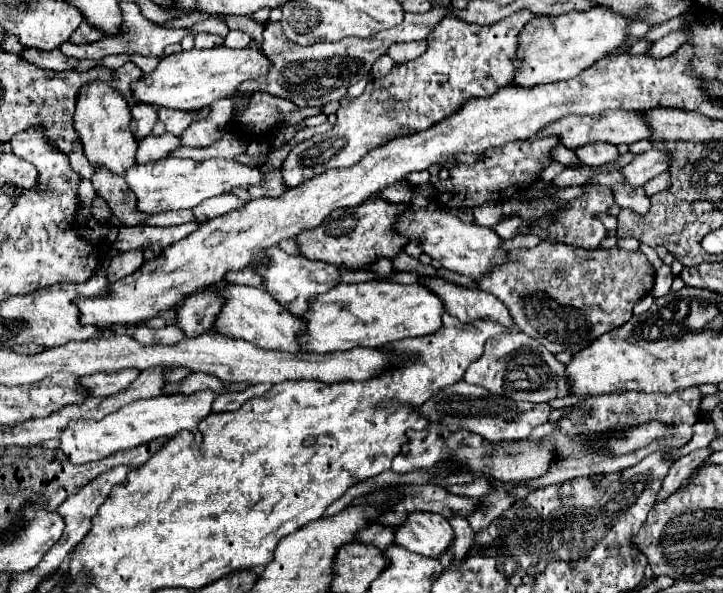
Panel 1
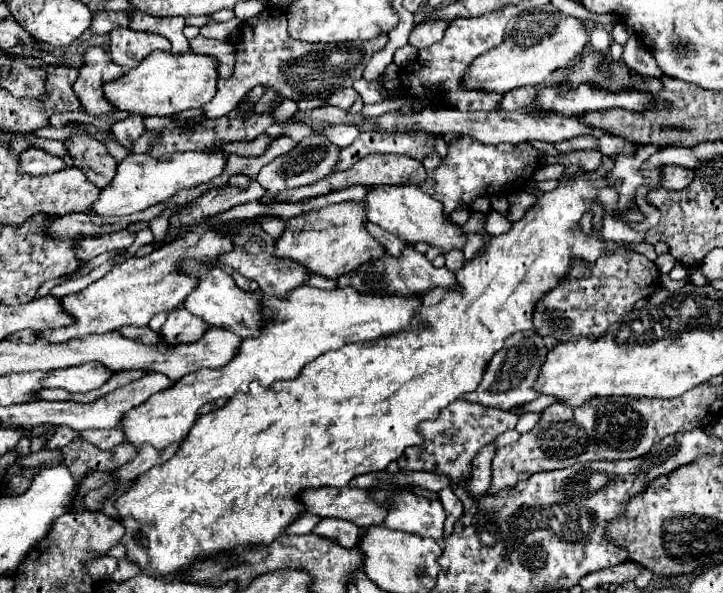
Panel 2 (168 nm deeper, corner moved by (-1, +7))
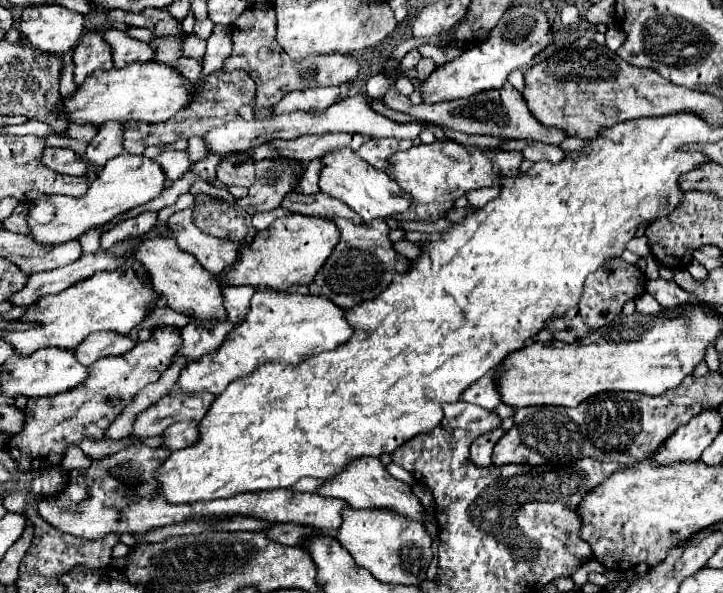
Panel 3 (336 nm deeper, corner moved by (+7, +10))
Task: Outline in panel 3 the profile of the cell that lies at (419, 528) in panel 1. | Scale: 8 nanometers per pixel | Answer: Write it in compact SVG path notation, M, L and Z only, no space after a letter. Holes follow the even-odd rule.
M364 456L360 460L352 460L352 464L348 464L348 468L344 468L344 472L340 472L340 476L332 476L332 480L324 480L322 486L318 488L318 494L330 496L330 498L340 498L352 508L392 508L412 520L422 522L422 512L424 512L422 504L412 494L408 484L396 480L394 476L390 476L390 472L386 472L380 458Z

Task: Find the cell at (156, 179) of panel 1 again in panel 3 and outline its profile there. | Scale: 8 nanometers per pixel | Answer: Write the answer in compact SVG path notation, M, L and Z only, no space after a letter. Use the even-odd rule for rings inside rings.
M120 154L112 158L100 174L90 182L88 192L84 196L48 196L30 204L30 210L26 214L26 222L30 228L30 236L40 246L58 246L70 240L78 240L84 232L90 228L102 226L108 220L116 218L118 214L128 212L130 208L142 206L148 200L156 198L164 190L164 172L162 168L146 158L146 156L134 156L134 154Z

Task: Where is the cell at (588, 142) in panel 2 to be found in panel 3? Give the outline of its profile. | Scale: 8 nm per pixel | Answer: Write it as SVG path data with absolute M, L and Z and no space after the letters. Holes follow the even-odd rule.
M386 58L384 64L384 74L390 80L390 86L386 90L386 94L382 96L384 106L392 108L392 110L400 110L406 112L418 120L430 120L442 128L454 128L466 134L488 134L488 136L496 136L496 138L522 138L522 140L538 140L544 144L552 144L558 146L566 134L556 130L556 128L546 128L542 126L526 108L526 102L522 98L522 94L508 82L502 88L496 90L488 90L488 92L478 92L476 96L470 98L460 98L460 100L450 100L450 102L442 102L438 104L438 108L428 108L428 106L412 106L408 96L400 96L400 92L396 90L394 82L396 78L402 74L400 70L400 60L394 58Z

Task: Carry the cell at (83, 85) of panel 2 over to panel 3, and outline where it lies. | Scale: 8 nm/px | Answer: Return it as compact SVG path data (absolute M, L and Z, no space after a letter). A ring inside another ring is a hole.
M88 32L82 36L80 44L74 48L74 82L82 84L94 70L110 70L112 50L110 44L98 32Z

